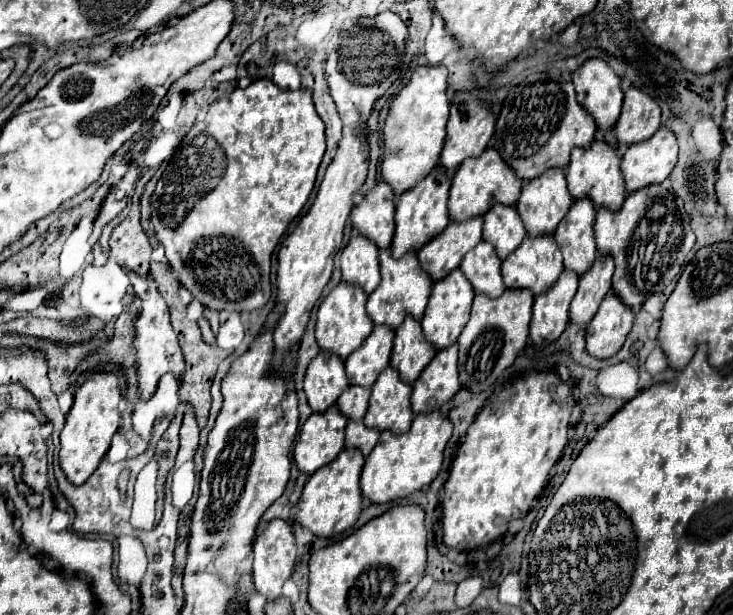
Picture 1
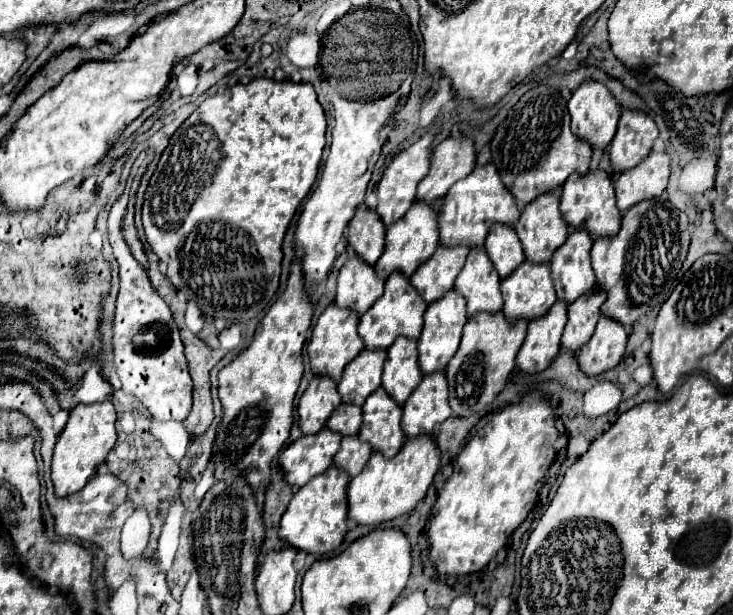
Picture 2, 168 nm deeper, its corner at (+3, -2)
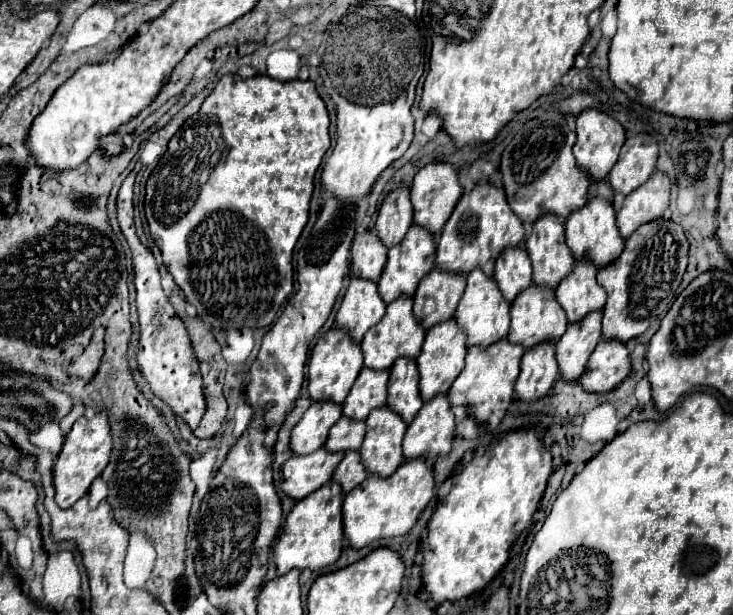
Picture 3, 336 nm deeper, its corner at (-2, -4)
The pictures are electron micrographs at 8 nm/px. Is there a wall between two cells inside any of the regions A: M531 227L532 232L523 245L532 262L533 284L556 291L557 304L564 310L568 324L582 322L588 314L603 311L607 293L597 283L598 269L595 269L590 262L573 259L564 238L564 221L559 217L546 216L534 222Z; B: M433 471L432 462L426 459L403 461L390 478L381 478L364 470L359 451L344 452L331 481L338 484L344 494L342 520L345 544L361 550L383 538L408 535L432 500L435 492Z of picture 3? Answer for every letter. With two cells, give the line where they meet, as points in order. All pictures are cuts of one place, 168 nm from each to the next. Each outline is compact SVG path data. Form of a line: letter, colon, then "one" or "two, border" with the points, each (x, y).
A: two, border (576, 261), (572, 270), (555, 288), (556, 290)
B: two, border (370, 474), (357, 486), (344, 495)

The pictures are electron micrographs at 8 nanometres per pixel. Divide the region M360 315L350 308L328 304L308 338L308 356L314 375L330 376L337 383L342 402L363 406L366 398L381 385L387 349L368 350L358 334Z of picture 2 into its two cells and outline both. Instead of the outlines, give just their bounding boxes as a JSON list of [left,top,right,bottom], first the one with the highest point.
[[307,303,365,382],[337,348,387,406]]

